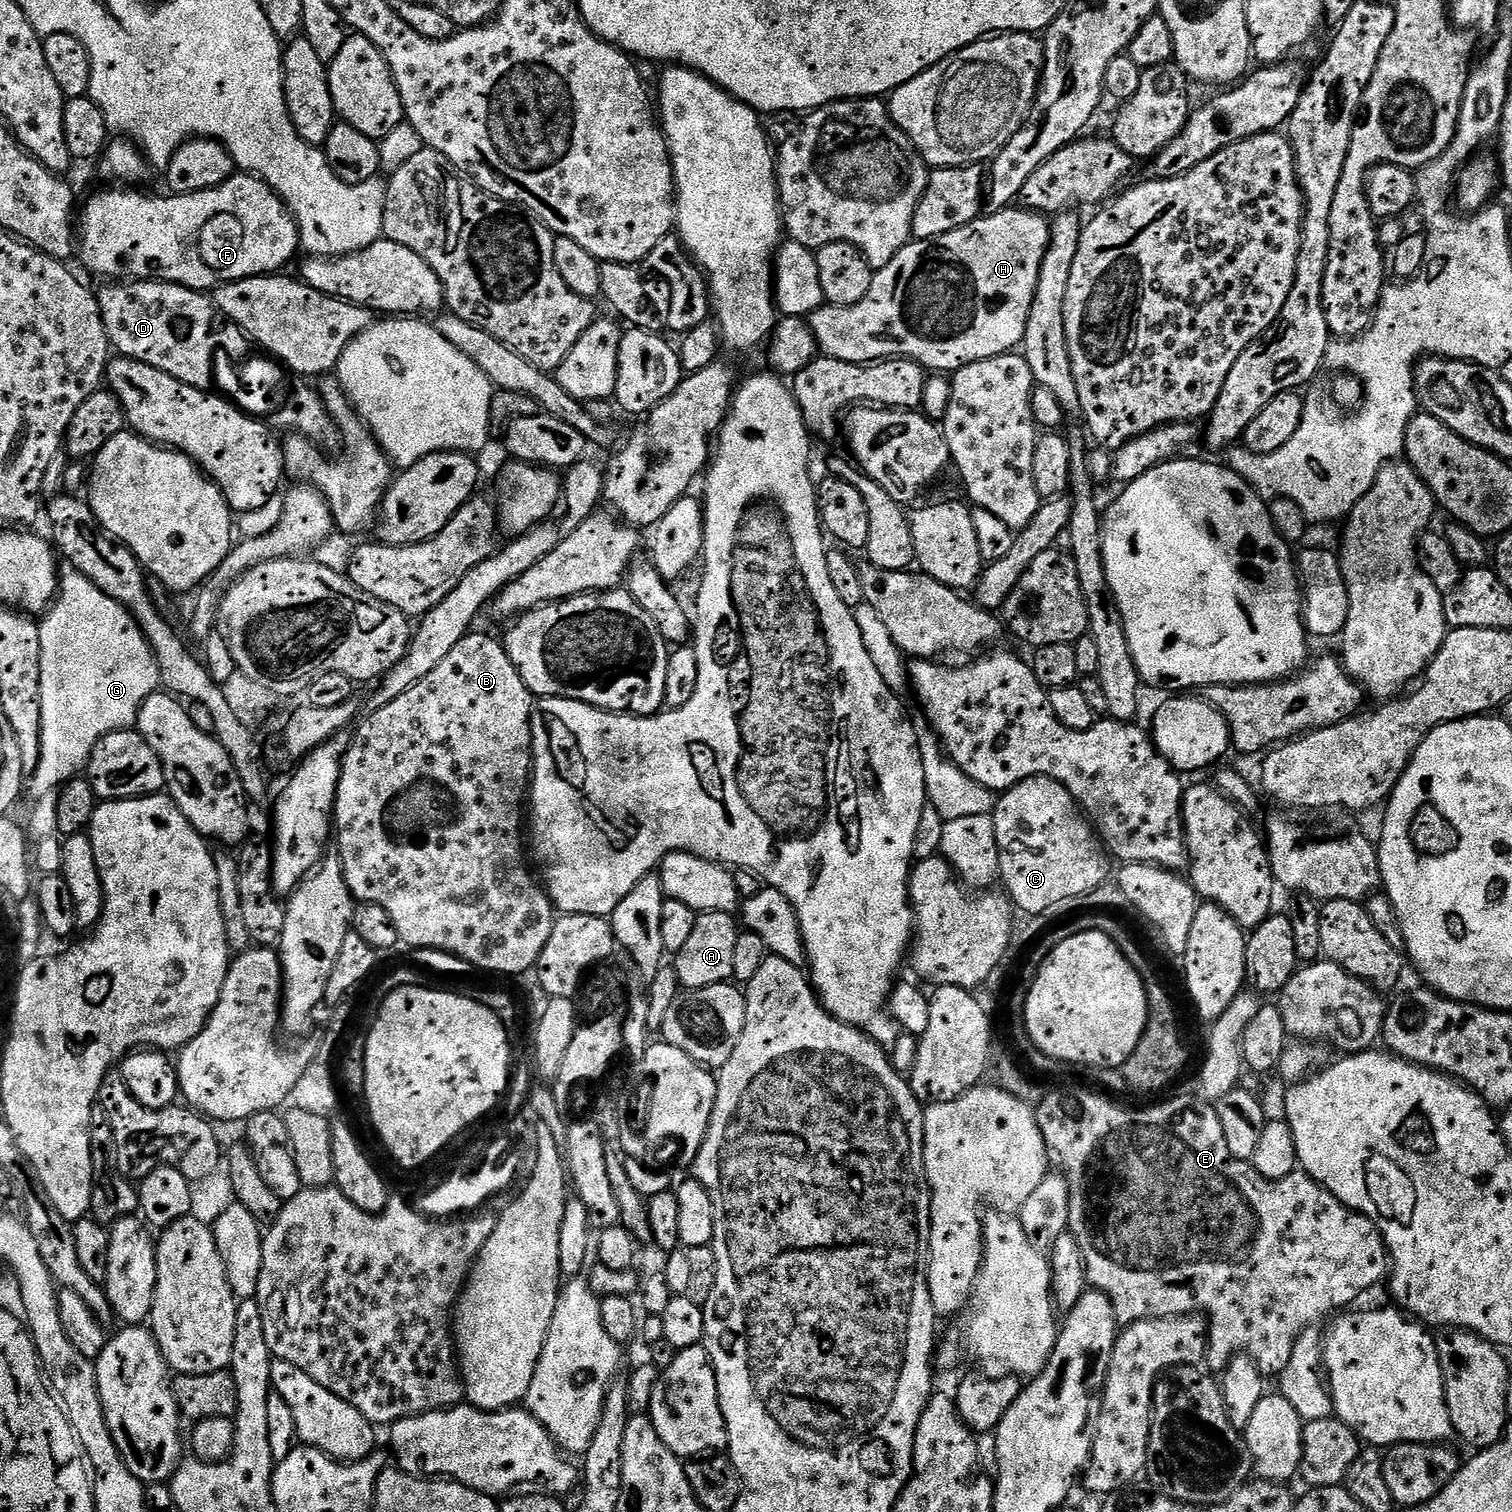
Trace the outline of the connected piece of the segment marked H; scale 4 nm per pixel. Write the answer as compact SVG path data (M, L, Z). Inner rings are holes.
M1013 206L1005 208L1003 212L981 215L974 222L970 222L958 230L950 230L950 234L942 234L938 238L929 240L912 240L902 250L898 250L898 254L894 254L894 258L885 268L879 269L873 275L870 290L866 290L866 298L862 298L862 302L854 302L850 306L825 303L823 307L812 311L811 315L807 317L807 321L808 325L812 327L816 347L823 355L851 364L875 364L878 360L895 360L897 358L915 360L925 370L931 370L936 374L951 374L970 362L994 358L1004 352L1019 349L1024 343L1026 322L1030 318L1034 290L1038 286L1038 274L1042 270L1042 258L1046 254L1049 238L1050 224L1041 213L1029 212L1023 206Z

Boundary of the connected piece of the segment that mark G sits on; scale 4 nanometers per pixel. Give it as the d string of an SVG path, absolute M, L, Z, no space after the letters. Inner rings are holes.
M68 570L58 580L58 595L40 625L40 665L42 666L42 742L38 766L30 774L32 796L57 791L87 769L94 746L108 733L131 729L138 710L150 693L161 687L152 647L146 642L136 619L114 598L102 594L90 578Z

